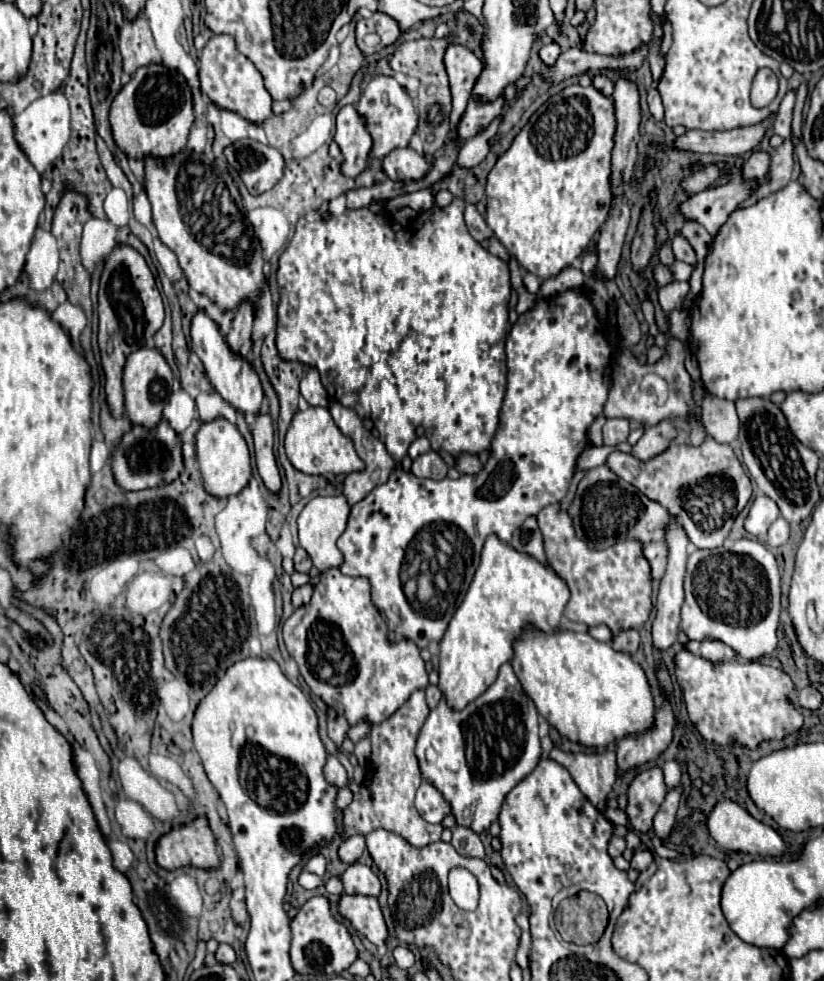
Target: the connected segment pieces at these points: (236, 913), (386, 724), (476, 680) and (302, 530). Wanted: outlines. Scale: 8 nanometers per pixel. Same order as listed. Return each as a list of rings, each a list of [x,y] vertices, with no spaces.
[[[237,888],[233,894],[231,894],[231,914],[233,914],[233,920],[237,924],[243,924],[247,920],[247,910],[245,910],[245,890],[243,888]]]
[[[417,690],[391,718],[375,724],[371,728],[371,760],[367,764],[367,774],[361,784],[361,790],[353,796],[353,802],[343,812],[343,832],[369,834],[375,828],[385,828],[399,832],[411,846],[425,848],[427,844],[439,842],[443,826],[425,822],[415,810],[415,794],[423,782],[417,758],[415,742],[423,722],[427,720],[429,706],[425,702],[425,692]]]
[[[491,534],[485,540],[473,582],[441,640],[439,688],[449,706],[461,710],[495,682],[501,664],[513,658],[513,638],[527,624],[543,632],[553,632],[561,622],[569,596],[571,592],[563,578],[549,566],[529,554],[517,552],[511,544]]]
[[[339,494],[339,496],[317,496],[303,508],[303,512],[297,518],[301,548],[311,556],[313,566],[319,568],[321,572],[329,570],[333,566],[339,568],[343,564],[343,554],[337,548],[337,538],[343,534],[343,530],[347,526],[349,512],[351,512],[351,506],[347,504],[347,498],[343,498],[343,494]]]

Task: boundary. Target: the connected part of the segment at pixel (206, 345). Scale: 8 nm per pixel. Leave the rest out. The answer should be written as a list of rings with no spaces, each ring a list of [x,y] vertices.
[[[199,310],[193,316],[193,322],[191,322],[191,350],[201,358],[209,382],[223,396],[223,400],[227,400],[233,408],[241,410],[243,414],[257,414],[261,410],[263,388],[261,388],[257,372],[253,370],[253,366],[241,354],[235,354],[231,350],[231,346],[227,346],[227,340],[221,334],[219,326],[215,326],[215,320],[211,320],[205,310]]]

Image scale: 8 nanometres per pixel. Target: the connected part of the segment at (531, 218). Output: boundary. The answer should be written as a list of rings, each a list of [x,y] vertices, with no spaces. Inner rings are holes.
[[[573,84],[563,88],[559,94],[551,96],[531,118],[529,122],[521,128],[521,132],[515,136],[515,140],[511,142],[509,150],[503,152],[495,166],[491,168],[489,176],[487,176],[486,193],[486,213],[485,220],[489,224],[489,228],[493,230],[493,234],[497,236],[497,240],[507,248],[507,252],[511,256],[517,258],[519,266],[533,272],[535,276],[539,276],[541,280],[547,278],[555,278],[563,268],[571,266],[581,254],[589,252],[593,246],[593,238],[597,234],[597,230],[603,226],[603,222],[607,222],[607,218],[611,216],[611,202],[613,202],[613,190],[611,190],[611,150],[613,150],[613,136],[615,136],[615,104],[611,98],[603,96],[599,90],[595,90],[593,86],[581,86],[581,84]]]

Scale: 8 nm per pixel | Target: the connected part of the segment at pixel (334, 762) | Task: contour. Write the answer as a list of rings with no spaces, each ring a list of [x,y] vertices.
[[[329,756],[327,764],[325,764],[325,778],[329,784],[335,784],[337,788],[347,786],[347,770],[343,768],[343,764],[339,762],[337,756]]]

